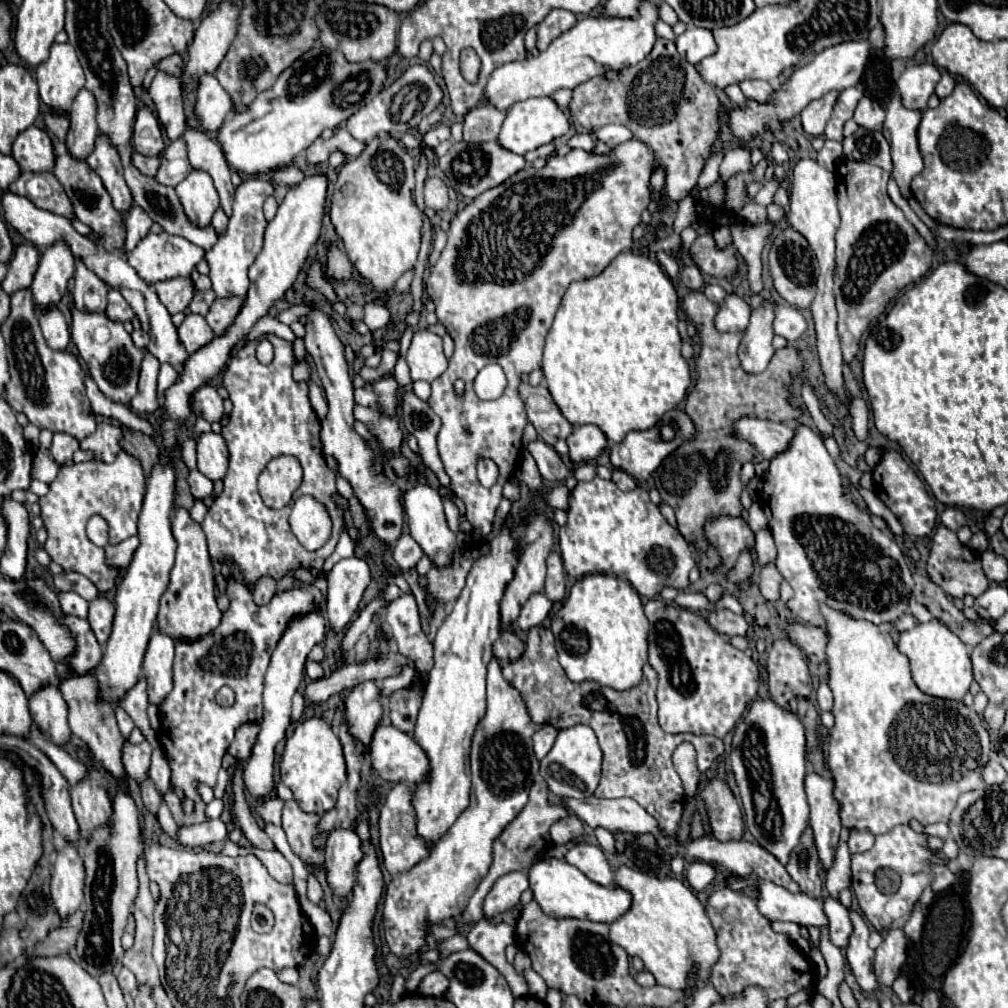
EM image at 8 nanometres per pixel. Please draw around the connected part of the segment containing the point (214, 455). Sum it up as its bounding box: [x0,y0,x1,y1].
[197,432,229,482]

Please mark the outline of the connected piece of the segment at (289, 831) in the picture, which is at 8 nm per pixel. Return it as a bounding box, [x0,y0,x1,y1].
[283,800,323,868]

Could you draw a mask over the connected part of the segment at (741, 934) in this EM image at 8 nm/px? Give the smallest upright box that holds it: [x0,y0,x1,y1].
[707,888,811,1002]

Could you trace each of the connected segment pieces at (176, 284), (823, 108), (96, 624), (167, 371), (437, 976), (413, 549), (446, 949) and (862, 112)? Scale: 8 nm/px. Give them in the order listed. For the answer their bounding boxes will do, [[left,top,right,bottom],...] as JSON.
[[155,278,193,314],[801,92,839,136],[89,596,115,648],[157,364,179,402],[417,972,447,998],[393,532,423,572],[437,936,469,958],[853,96,885,130]]

